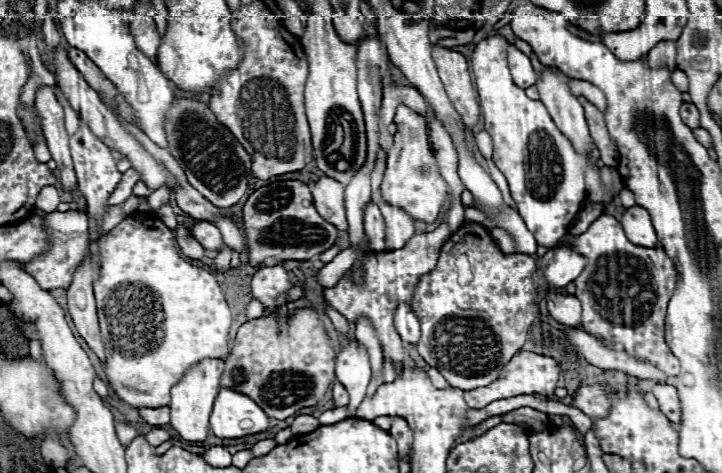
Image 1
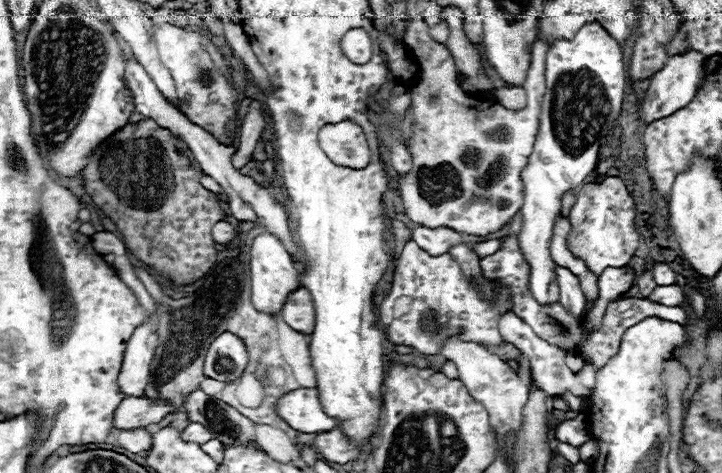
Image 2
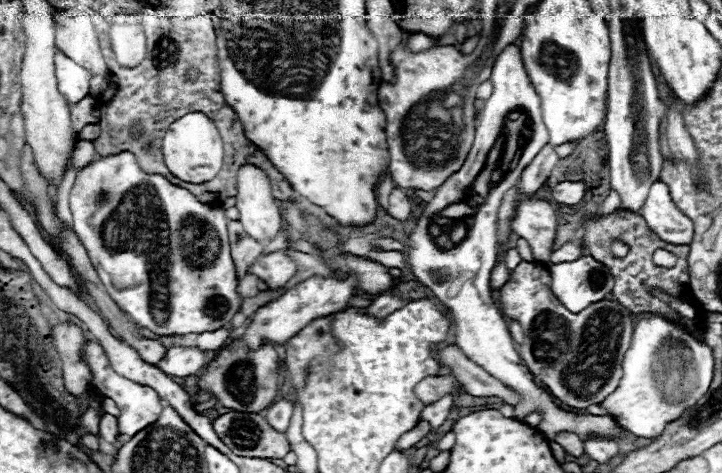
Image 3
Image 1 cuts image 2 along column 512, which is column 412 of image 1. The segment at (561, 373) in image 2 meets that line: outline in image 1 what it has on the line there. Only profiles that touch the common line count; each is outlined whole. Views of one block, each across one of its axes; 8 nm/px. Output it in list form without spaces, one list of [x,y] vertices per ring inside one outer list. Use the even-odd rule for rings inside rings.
[[[406,304],[398,306],[394,322],[396,322],[396,330],[404,342],[416,344],[420,340],[420,320],[412,314],[412,310]]]

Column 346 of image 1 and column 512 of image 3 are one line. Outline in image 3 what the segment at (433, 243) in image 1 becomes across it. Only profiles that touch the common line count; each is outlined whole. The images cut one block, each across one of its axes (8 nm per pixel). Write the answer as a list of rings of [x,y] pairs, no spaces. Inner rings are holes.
[[[522,260],[500,292],[502,312],[518,320],[524,332],[520,358],[534,378],[544,382],[546,390],[566,406],[588,408],[610,396],[622,378],[622,360],[630,348],[634,316],[616,300],[600,300],[574,314],[566,310],[552,292],[548,266],[534,260]]]

